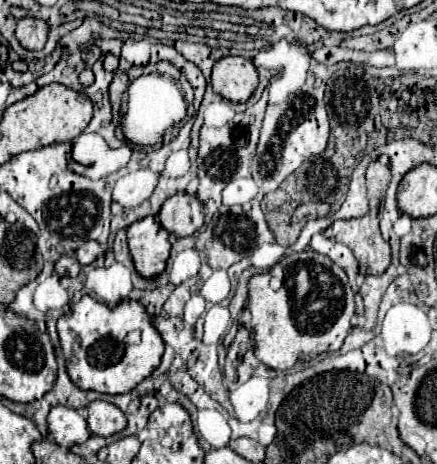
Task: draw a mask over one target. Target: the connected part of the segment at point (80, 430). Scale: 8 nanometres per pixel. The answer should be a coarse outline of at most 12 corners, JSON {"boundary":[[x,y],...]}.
{"boundary":[[65,405],[49,411],[49,433],[61,447],[91,437],[85,417]]}

